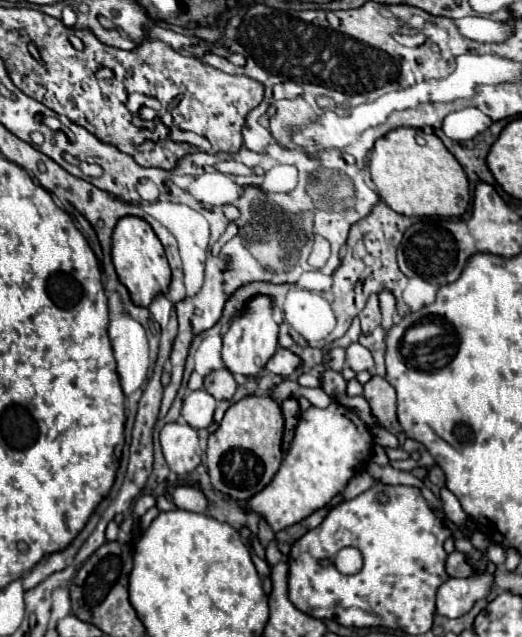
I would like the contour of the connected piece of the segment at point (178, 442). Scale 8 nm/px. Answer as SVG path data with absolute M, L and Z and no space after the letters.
M167 423L159 433L159 441L169 469L179 477L191 473L203 461L197 429L187 423Z

